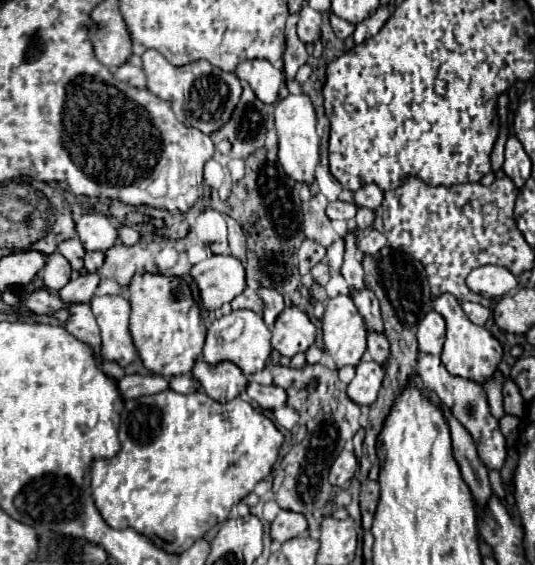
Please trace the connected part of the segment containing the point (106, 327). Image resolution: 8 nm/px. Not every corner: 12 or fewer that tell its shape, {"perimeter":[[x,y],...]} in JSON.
{"perimeter":[[122,295],[92,299],[102,355],[128,367],[136,347]]}

